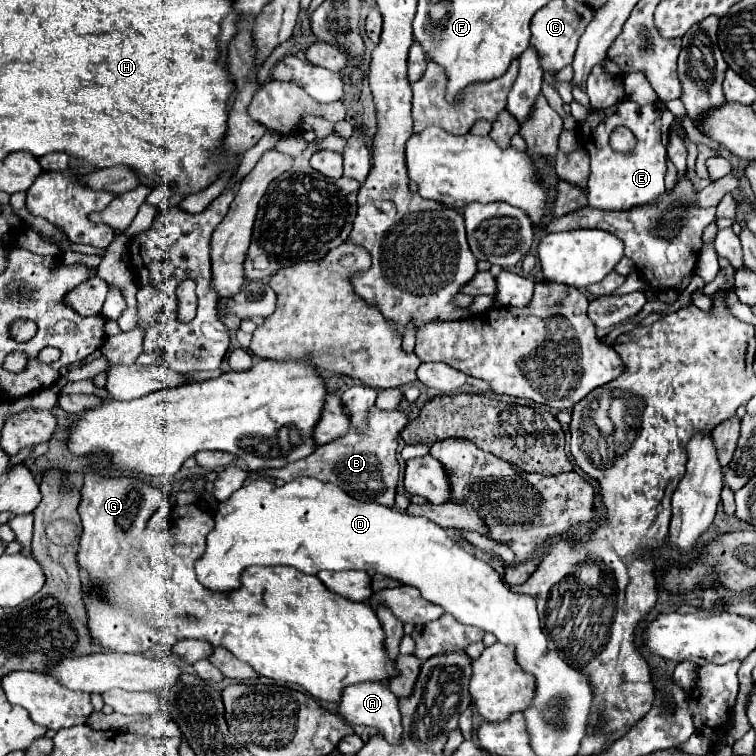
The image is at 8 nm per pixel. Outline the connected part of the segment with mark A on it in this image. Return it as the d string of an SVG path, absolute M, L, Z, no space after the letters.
M354 683L342 689L338 713L352 725L372 725L386 741L398 743L402 733L398 699L384 683Z

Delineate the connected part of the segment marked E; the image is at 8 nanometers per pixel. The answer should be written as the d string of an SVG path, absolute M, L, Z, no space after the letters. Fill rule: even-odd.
M628 99L602 111L590 111L588 117L578 123L578 135L582 145L592 157L592 173L588 181L588 205L596 209L630 209L644 203L654 203L664 191L666 175L666 143L670 137L670 125L674 115L670 111L658 111L654 105L636 105ZM626 125L638 139L636 149L630 155L620 155L608 147L608 137L614 127Z

